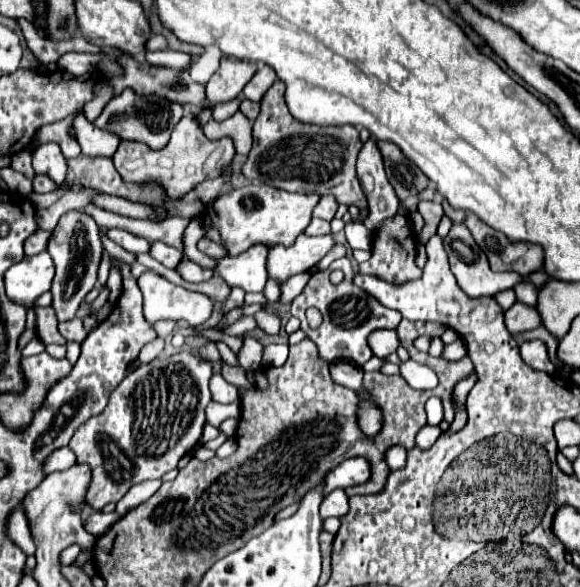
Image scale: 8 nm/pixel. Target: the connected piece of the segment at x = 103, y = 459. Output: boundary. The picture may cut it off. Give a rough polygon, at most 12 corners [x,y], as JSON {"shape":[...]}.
{"shape":[[212,364],[140,366],[70,448],[102,510],[202,438]]}

